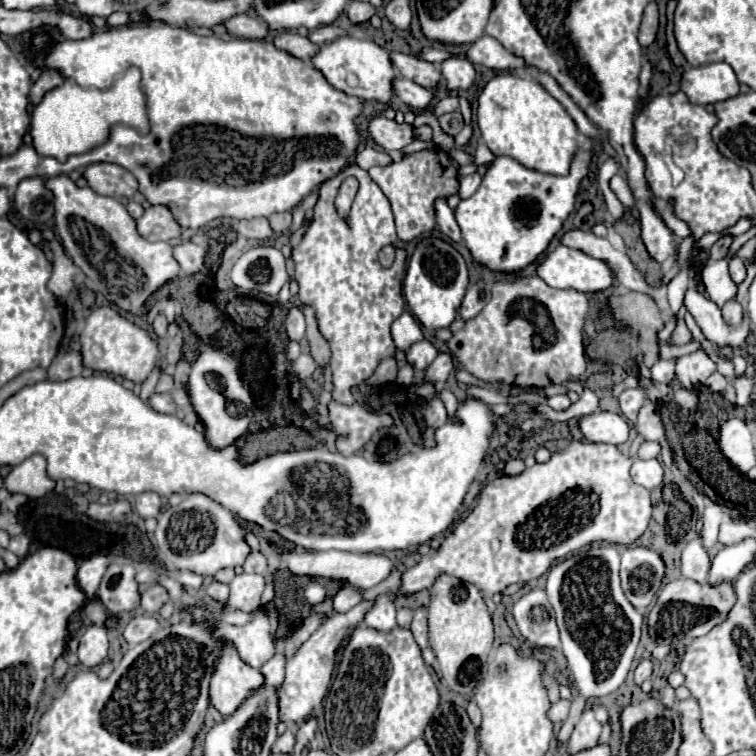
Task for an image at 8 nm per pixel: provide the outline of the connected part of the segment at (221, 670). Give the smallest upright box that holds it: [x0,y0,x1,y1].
[210,644,262,716]

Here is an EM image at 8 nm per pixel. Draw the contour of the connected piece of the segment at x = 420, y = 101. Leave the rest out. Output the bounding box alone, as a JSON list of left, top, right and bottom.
[392,76,432,108]

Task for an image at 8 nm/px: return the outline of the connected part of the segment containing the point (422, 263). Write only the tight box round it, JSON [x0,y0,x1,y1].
[402,236,468,330]

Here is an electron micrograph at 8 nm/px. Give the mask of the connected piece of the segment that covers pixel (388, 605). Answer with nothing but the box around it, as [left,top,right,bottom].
[364,594,396,630]

